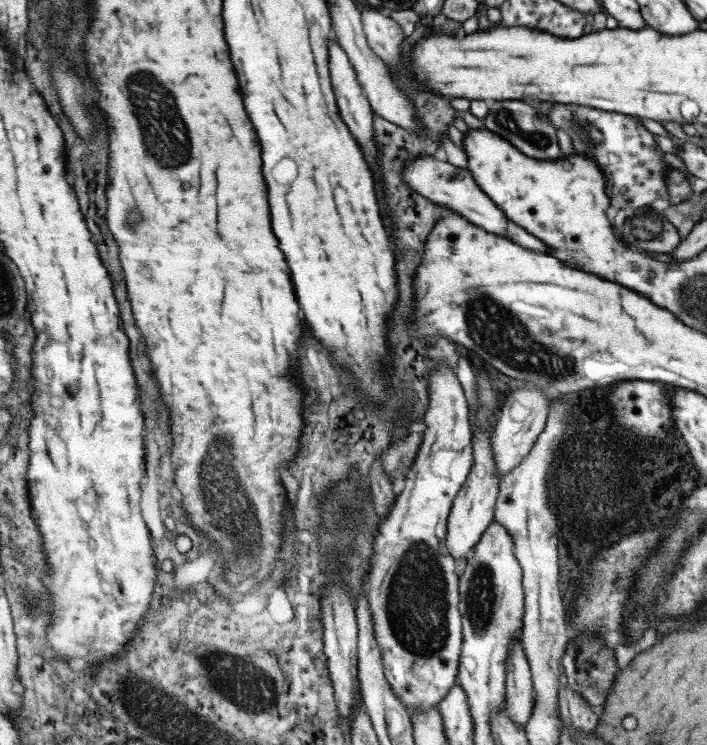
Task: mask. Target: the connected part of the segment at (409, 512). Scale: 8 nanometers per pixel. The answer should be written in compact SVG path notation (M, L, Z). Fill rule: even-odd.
M440 360L434 369L430 372L430 401L428 401L428 407L426 407L426 413L424 413L424 424L426 429L422 433L422 441L420 441L420 449L412 462L412 466L407 470L406 488L402 490L402 494L397 496L393 508L391 509L388 518L380 524L378 534L373 541L373 552L370 556L370 592L368 592L368 601L372 612L372 619L374 619L374 635L376 635L376 641L378 641L378 647L382 649L384 675L386 675L386 681L390 683L390 687L394 689L394 693L398 695L398 699L404 703L410 718L414 711L426 711L430 709L432 705L438 706L440 701L446 697L446 694L450 689L457 684L457 671L459 669L459 656L461 653L461 645L463 643L462 633L462 618L458 606L460 604L460 591L458 589L459 577L456 574L456 562L454 557L450 555L448 547L446 547L447 541L447 522L452 508L454 498L458 495L462 486L466 483L467 477L470 473L472 463L474 463L474 450L472 450L472 430L470 429L470 422L468 421L468 414L470 414L470 408L468 408L468 400L464 395L462 384L456 377L456 371L450 368L450 365Z

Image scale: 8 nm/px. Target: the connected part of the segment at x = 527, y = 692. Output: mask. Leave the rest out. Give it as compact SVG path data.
M522 636L508 645L506 672L506 711L516 724L526 726L533 712L535 692Z

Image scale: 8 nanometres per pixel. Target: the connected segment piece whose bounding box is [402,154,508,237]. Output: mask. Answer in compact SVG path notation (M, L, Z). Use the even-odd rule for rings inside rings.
M430 154L418 155L418 157L410 159L410 161L404 161L402 172L404 172L402 173L404 184L410 186L414 192L422 194L432 204L436 204L440 208L454 210L474 226L483 228L490 233L501 237L506 236L506 233L508 233L507 216L482 192L482 189L476 184L474 177L467 168L458 168L449 162L437 160L434 154Z

